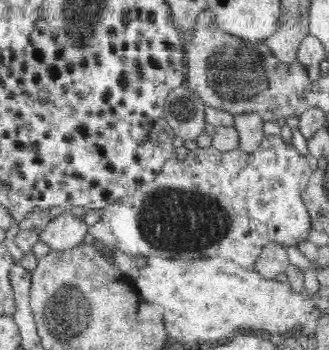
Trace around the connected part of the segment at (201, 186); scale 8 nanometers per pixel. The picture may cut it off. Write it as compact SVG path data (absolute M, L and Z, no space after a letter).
M270 136L263 139L258 150L253 154L244 154L240 150L233 152L222 153L212 147L198 148L198 150L182 151L178 156L172 156L162 166L162 170L150 183L143 185L138 190L130 193L128 197L117 201L115 204L108 205L101 211L100 222L88 228L88 232L96 241L102 243L102 247L114 247L121 250L132 257L145 260L149 257L171 258L171 259L199 259L202 257L215 257L220 255L223 258L234 261L237 266L252 268L260 256L264 245L270 241L280 241L289 248L290 246L298 246L300 242L306 240L307 232L309 231L310 221L307 207L302 199L303 190L309 186L312 176L311 166L308 164L308 157L302 156L298 150L293 148L286 149L282 145L282 138L280 136Z

